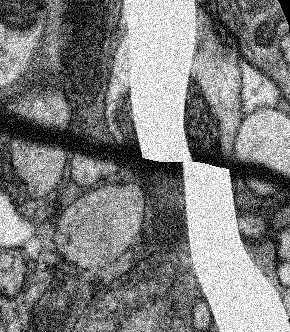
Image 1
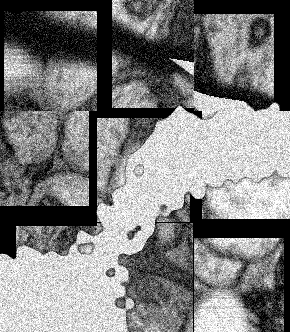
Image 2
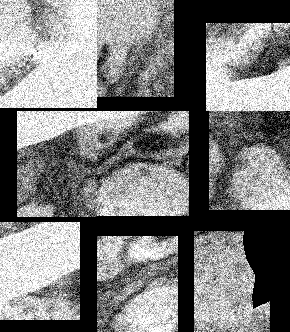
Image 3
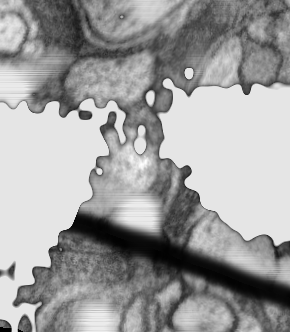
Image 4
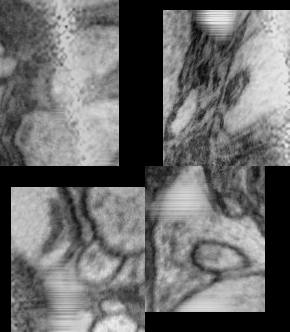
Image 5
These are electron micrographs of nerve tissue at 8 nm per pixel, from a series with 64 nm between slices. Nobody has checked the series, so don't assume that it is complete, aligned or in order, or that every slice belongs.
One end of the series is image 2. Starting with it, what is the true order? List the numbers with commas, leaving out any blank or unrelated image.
2, 5, 3, 4, 1

